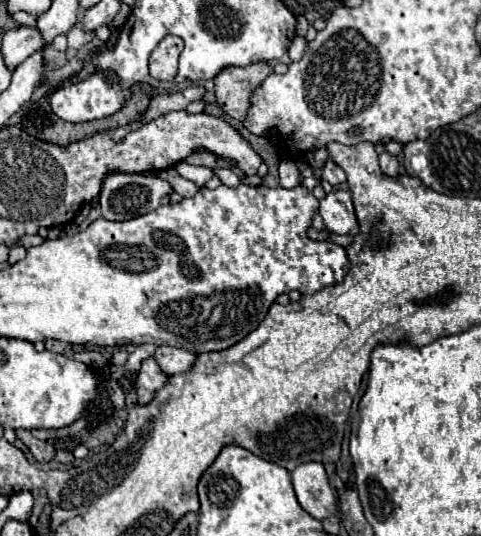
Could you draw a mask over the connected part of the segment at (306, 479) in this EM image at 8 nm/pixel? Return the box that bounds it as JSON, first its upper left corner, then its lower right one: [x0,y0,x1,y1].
[291,462,337,520]

